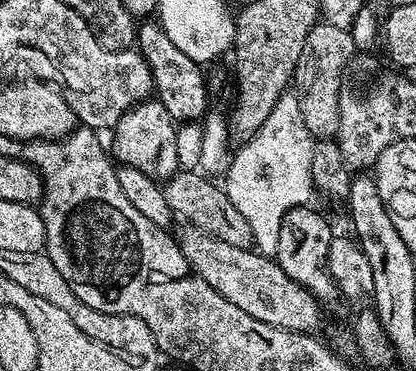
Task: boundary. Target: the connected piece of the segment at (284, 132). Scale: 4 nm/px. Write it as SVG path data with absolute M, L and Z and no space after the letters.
M275 116L268 117L252 137L243 142L244 147L232 163L227 164L224 182L228 200L236 209L243 211L253 234L257 236L257 244L264 245L262 247L268 251L277 248L280 229L284 227L288 211L307 206L312 201L314 184L321 194L333 192L328 185L328 168L334 164L333 150L317 149L317 138L307 135L299 122L276 123L276 120Z

